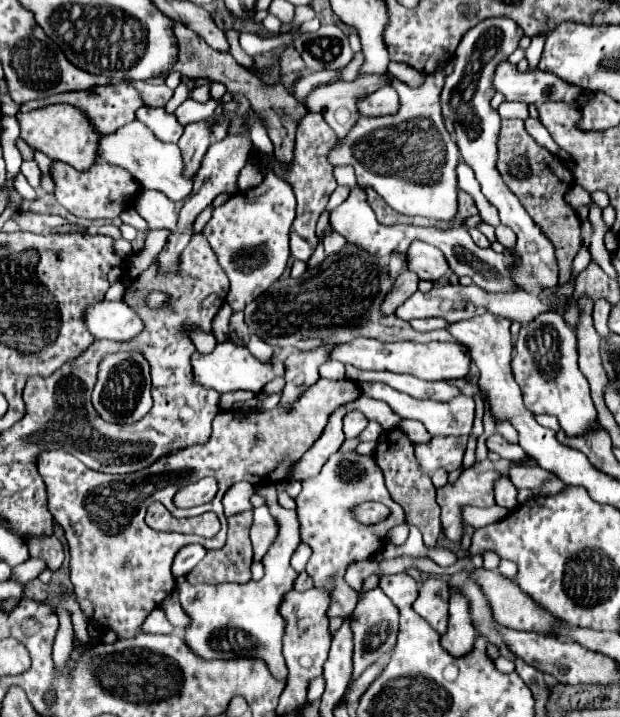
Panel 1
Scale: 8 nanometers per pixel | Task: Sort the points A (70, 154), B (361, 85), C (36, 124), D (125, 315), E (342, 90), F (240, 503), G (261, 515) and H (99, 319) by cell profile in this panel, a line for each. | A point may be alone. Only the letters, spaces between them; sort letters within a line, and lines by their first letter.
A C
B E
D H
F
G

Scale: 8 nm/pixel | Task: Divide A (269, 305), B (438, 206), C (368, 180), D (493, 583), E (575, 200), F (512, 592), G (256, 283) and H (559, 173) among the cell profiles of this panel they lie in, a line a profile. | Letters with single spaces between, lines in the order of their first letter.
A
B C
D F
E
G
H

